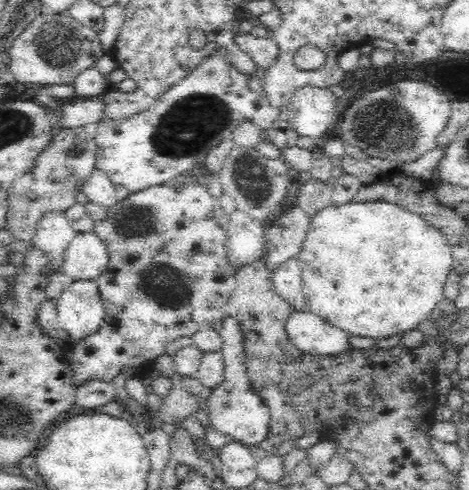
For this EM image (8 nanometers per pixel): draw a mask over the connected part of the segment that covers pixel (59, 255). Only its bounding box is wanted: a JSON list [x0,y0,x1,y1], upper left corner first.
[30,212,76,273]

